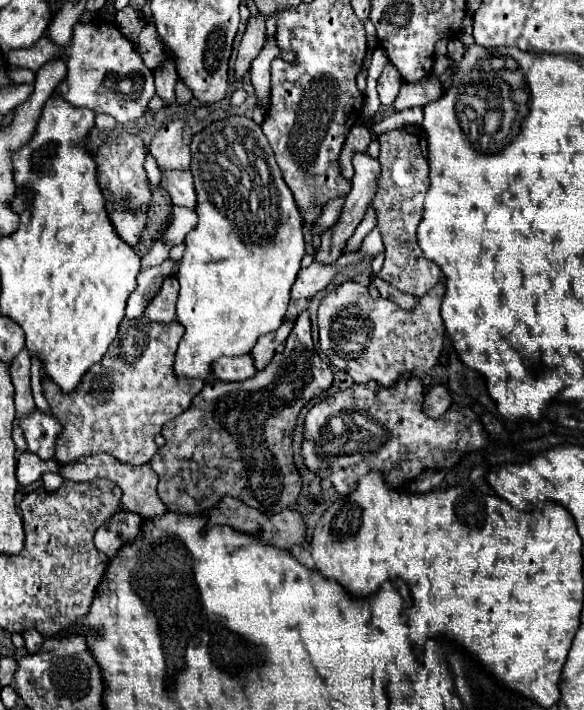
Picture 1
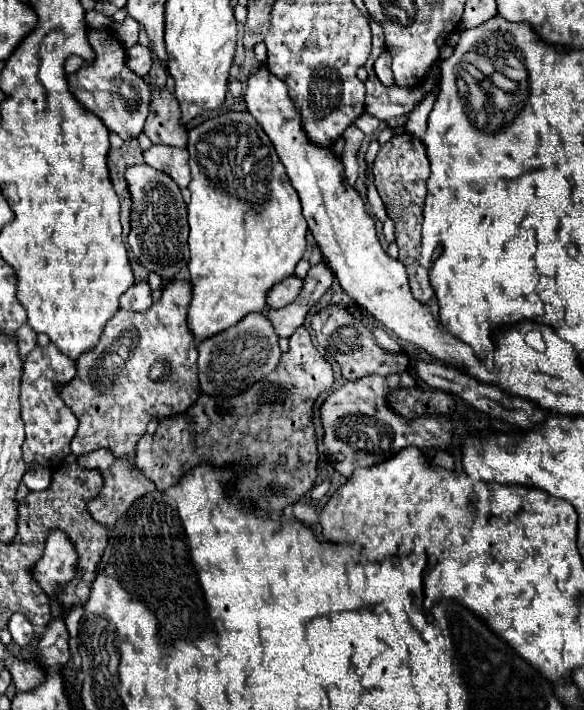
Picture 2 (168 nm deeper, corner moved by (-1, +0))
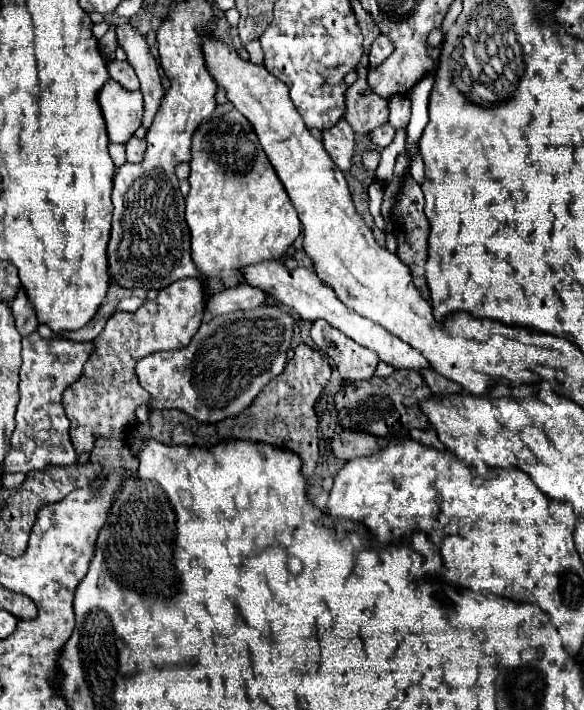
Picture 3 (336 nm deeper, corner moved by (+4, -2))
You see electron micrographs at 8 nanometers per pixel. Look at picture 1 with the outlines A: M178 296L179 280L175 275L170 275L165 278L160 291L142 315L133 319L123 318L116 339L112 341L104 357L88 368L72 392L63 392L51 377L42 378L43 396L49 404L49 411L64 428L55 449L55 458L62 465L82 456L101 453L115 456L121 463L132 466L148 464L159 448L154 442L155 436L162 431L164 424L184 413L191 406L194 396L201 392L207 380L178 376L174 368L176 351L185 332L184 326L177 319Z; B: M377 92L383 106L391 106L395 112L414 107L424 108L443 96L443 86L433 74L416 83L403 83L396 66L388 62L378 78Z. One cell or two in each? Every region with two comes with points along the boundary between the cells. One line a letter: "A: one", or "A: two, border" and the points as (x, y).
A: two, border (143, 314), (152, 320), (161, 322), (168, 323), (176, 319)
B: two, border (403, 83), (399, 87), (391, 105)

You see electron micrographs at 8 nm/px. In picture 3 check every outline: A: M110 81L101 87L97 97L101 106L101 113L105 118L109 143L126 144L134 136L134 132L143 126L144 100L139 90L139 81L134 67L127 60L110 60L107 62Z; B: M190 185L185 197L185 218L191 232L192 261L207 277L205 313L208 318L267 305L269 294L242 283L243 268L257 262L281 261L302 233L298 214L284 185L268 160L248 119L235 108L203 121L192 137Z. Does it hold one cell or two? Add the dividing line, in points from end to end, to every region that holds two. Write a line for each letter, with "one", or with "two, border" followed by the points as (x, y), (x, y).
A: two, border (111, 79), (114, 79), (129, 91), (138, 90)
B: two, border (241, 283), (225, 287), (208, 298)

